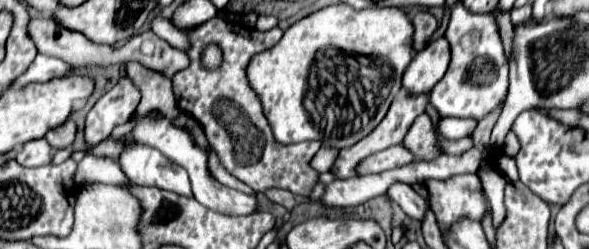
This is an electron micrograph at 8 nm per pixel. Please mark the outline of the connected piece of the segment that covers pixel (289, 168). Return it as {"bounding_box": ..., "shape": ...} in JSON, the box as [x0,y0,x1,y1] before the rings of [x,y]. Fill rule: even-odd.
{"bounding_box":[173,18,321,196],"shape":[[[213,18],[211,22],[199,26],[199,30],[191,30],[187,36],[193,44],[193,48],[187,52],[191,66],[183,72],[177,72],[173,78],[175,100],[179,110],[191,114],[201,124],[209,146],[215,150],[221,166],[237,180],[251,186],[255,192],[265,192],[267,188],[283,188],[299,196],[309,196],[317,182],[317,174],[311,170],[309,162],[321,148],[321,142],[299,142],[287,146],[279,144],[271,132],[269,122],[263,116],[261,100],[247,80],[247,66],[251,58],[275,46],[281,40],[283,30],[273,28],[269,32],[259,32],[239,22]],[[209,44],[217,44],[223,54],[217,70],[205,70],[201,66],[201,52]]]}

